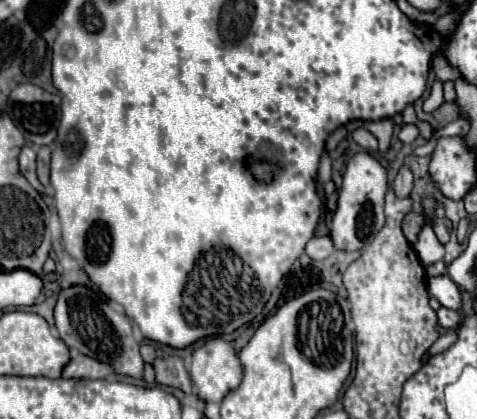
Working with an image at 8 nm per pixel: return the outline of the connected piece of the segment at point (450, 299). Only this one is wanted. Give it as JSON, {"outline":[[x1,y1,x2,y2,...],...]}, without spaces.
{"outline":[[437,275,427,279,427,291,433,295,443,307,461,309,461,293,457,291,455,283,447,275]]}

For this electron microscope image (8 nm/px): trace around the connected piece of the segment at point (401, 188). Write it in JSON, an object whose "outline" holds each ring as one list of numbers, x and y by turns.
{"outline":[[405,165,397,171,397,177,393,181,393,189,395,189,397,197,405,197,405,195,411,193,411,189,413,189,413,175,411,175,411,171]]}

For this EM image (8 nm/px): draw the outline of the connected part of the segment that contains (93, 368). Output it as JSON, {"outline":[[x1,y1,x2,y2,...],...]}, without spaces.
{"outline":[[77,355,73,357,67,367,63,369,63,377,71,379,105,379,113,375,113,367,107,363,101,363,97,359,91,359,87,355]]}

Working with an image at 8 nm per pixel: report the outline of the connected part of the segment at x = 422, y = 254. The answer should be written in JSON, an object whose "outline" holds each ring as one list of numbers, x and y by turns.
{"outline":[[425,225,425,227,421,229,419,241,417,241,413,247,415,247,415,251,417,251,419,261,421,261,425,267,429,267,429,265,441,261,443,255,445,255,445,247,443,247,443,245,439,243,439,239,435,237,431,225]]}

